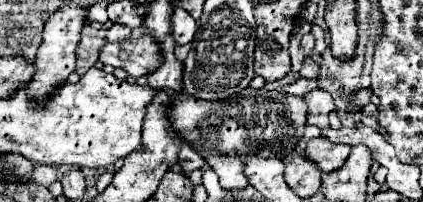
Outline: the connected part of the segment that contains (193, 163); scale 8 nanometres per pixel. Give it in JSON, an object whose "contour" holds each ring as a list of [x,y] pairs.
{"contour":[[[184,142],[182,148],[180,148],[180,154],[178,154],[178,164],[182,168],[182,174],[188,176],[192,170],[202,168],[206,164],[206,160],[202,156],[198,156],[196,150],[188,142]]]}

